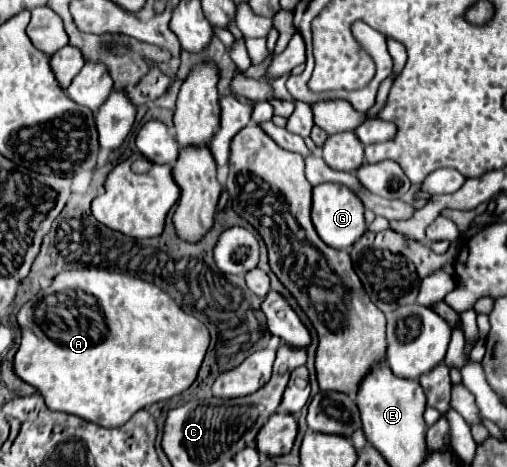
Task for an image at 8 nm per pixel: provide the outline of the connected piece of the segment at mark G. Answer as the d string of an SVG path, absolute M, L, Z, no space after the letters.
M323 183L317 185L313 189L313 205L311 205L311 221L315 225L317 235L323 239L323 243L327 243L329 247L337 249L337 251L347 251L351 249L365 233L365 207L363 203L359 203L359 199L355 197L353 191L349 191L343 185L335 185L335 183Z

